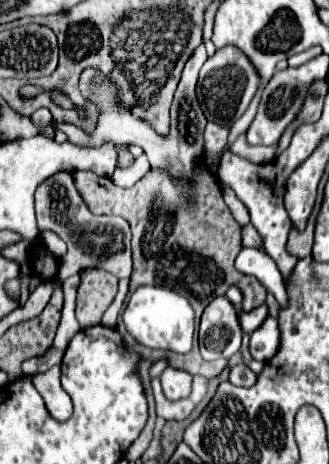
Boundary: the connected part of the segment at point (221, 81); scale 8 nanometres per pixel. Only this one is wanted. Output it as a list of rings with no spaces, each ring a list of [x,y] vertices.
[[[230,45],[224,49],[218,49],[202,65],[198,87],[196,87],[198,101],[200,101],[200,107],[206,115],[206,119],[220,123],[224,127],[230,127],[232,121],[236,121],[248,109],[248,105],[254,99],[260,83],[262,83],[262,79],[260,79],[256,67],[240,49],[230,47]]]

